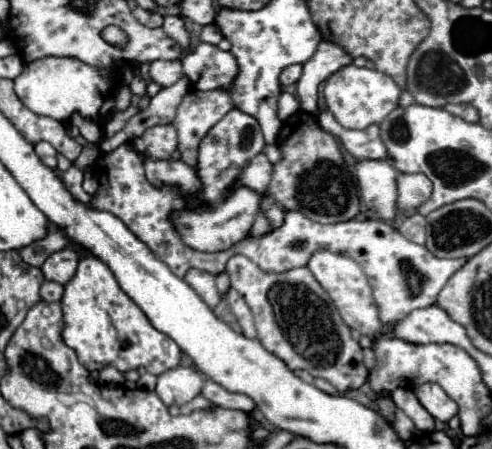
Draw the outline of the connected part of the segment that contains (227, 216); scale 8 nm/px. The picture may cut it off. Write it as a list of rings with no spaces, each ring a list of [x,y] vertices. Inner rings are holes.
[[[236,188],[228,198],[224,198],[216,208],[200,208],[200,210],[174,210],[172,224],[180,234],[182,242],[200,252],[220,252],[228,250],[250,234],[254,218],[258,214],[260,196],[248,188]]]

